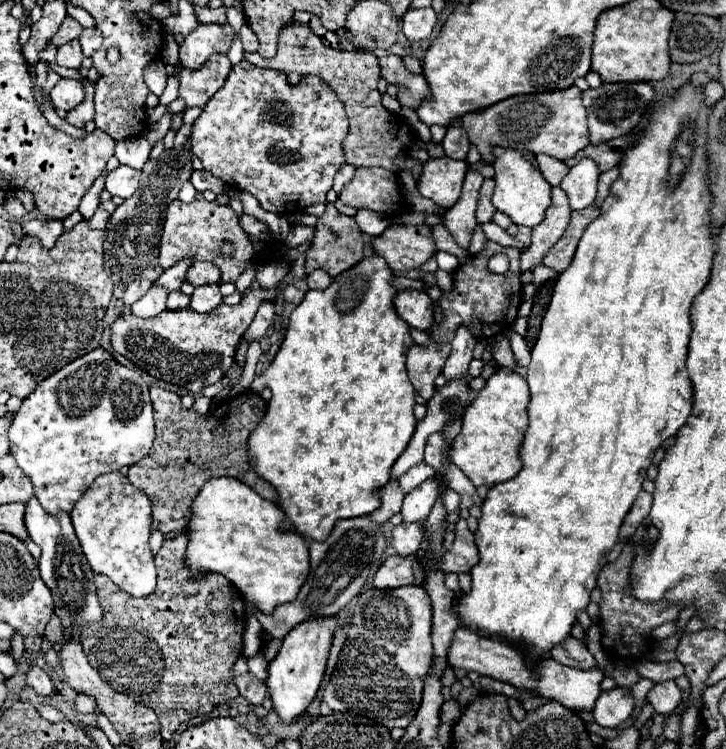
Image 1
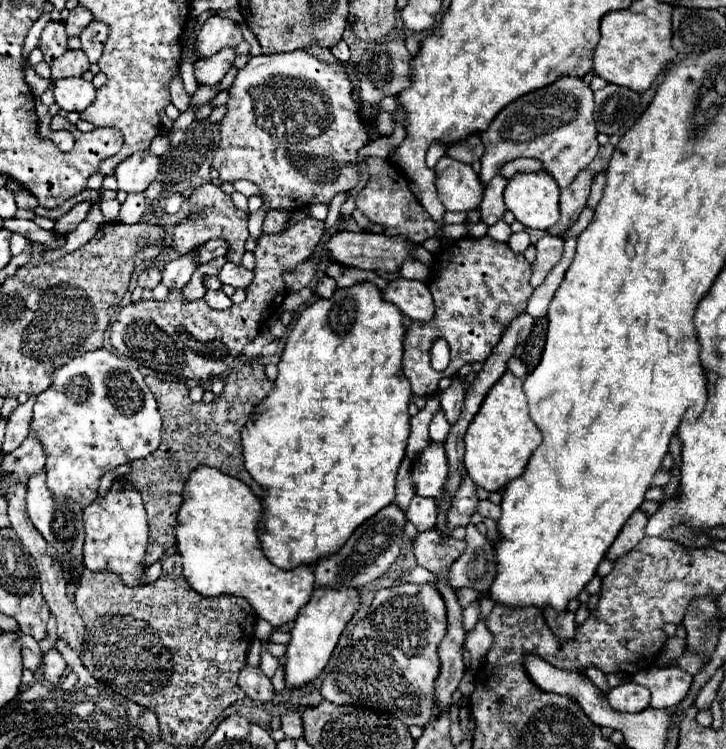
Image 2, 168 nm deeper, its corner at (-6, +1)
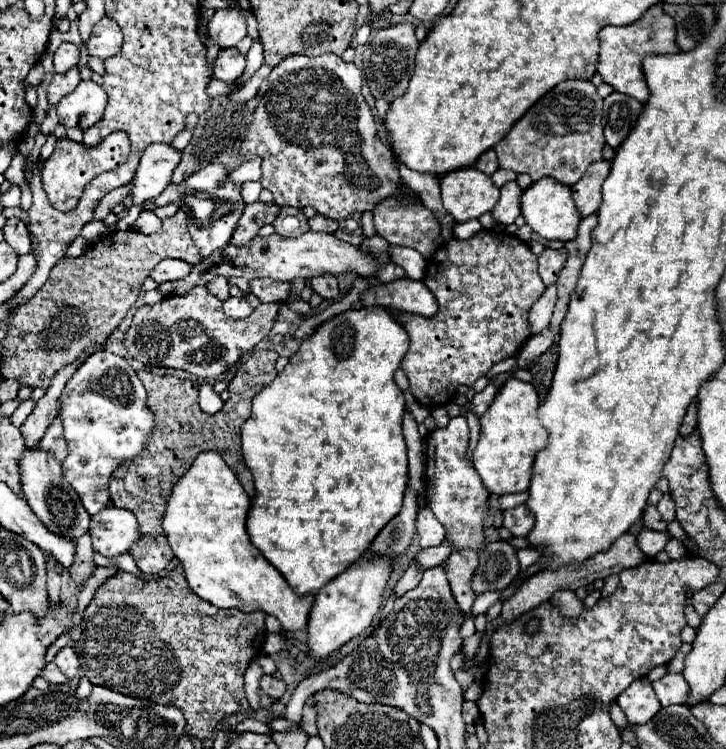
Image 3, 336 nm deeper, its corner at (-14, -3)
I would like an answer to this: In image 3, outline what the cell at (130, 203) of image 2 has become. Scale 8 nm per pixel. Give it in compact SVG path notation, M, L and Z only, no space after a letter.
M210 163L198 173L184 179L180 185L170 185L160 193L156 199L148 199L146 203L162 207L168 203L178 203L180 209L188 215L188 231L192 235L194 245L200 251L200 257L206 259L216 249L222 249L228 245L232 231L236 229L236 223L244 211L244 201L240 195L240 185L234 185L228 181L228 171L222 163Z

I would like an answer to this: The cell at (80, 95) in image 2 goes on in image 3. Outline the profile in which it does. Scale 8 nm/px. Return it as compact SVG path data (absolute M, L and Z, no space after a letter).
M80 81L80 85L56 105L60 123L66 127L88 129L106 109L106 93L94 81Z

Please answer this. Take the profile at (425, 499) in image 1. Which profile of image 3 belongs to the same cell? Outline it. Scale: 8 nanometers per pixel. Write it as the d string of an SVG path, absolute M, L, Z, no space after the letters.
M428 507L418 511L416 531L418 531L418 537L420 537L420 547L422 549L440 545L444 541L444 537L446 537L444 525L440 525L440 521L434 517L434 513Z

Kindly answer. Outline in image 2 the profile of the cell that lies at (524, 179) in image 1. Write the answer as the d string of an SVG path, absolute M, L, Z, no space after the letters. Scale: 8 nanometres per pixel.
M546 171L518 173L508 181L504 201L524 227L546 231L560 217L558 191L560 187Z

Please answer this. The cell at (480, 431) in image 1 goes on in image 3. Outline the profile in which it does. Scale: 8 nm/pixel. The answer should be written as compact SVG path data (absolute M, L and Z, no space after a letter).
M510 377L496 393L488 411L480 417L482 433L472 463L490 493L504 495L528 489L534 457L548 445L548 431L538 419L538 405L540 399L536 389L530 383Z

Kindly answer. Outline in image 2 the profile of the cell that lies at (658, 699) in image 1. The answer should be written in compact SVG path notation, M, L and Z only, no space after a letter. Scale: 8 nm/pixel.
M678 665L652 667L634 675L634 681L648 687L652 693L652 707L676 707L690 691L692 675Z

